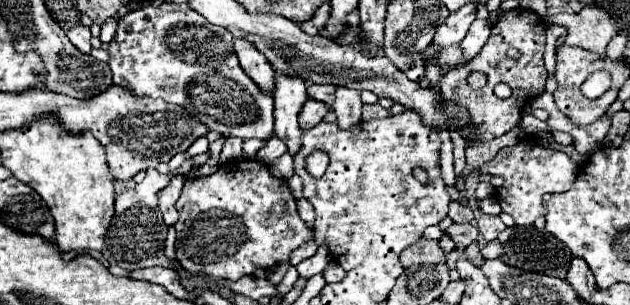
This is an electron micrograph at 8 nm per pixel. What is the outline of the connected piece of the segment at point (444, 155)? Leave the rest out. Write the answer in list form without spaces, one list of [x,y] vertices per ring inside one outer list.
[[[448,129],[438,131],[438,135],[440,135],[440,139],[442,139],[442,149],[440,149],[441,177],[445,184],[455,186],[456,174],[454,167],[452,167],[452,139],[450,139]]]

